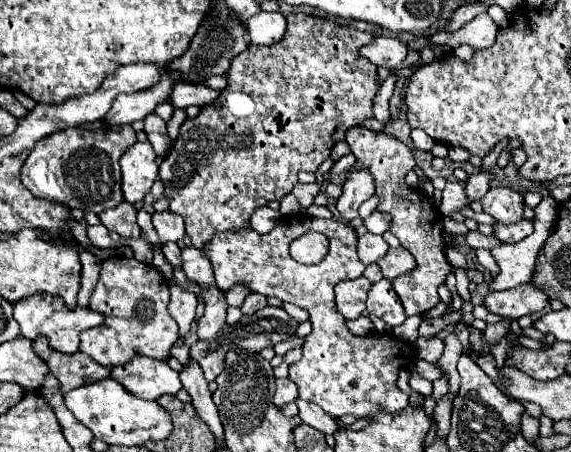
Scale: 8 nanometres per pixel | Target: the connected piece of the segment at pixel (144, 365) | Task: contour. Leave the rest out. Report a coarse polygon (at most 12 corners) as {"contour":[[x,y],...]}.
{"contour":[[135,357],[113,367],[125,391],[149,401],[183,389],[165,361]]}

